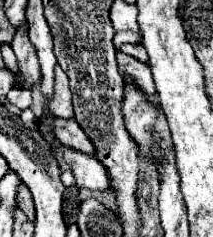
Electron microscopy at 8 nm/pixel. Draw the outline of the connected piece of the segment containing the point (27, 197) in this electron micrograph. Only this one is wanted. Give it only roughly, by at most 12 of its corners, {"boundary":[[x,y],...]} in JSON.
{"boundary":[[21,183],[17,193],[17,205],[35,221],[35,205],[29,187]]}

